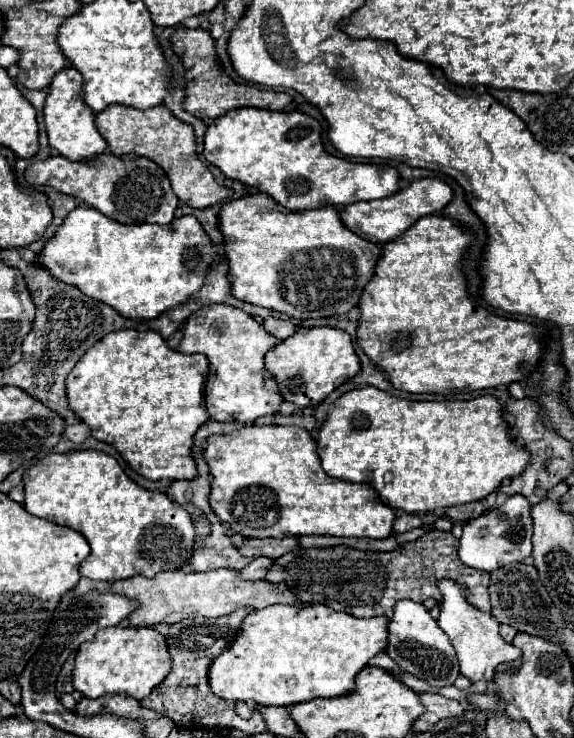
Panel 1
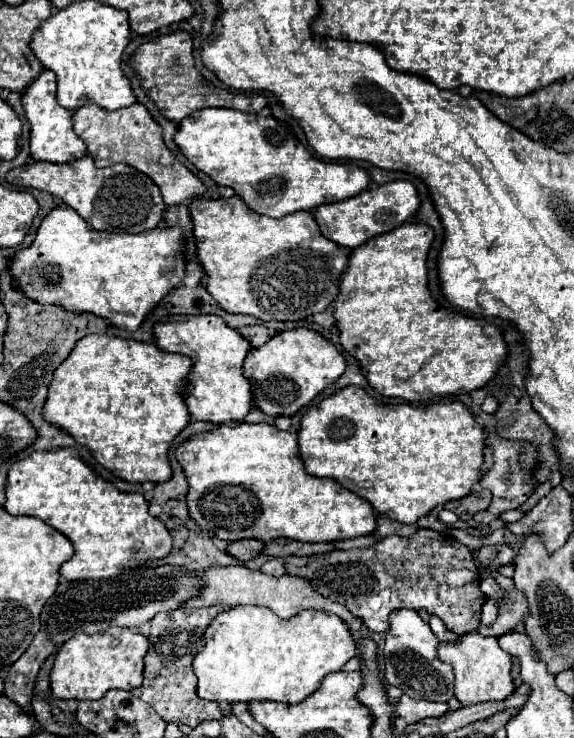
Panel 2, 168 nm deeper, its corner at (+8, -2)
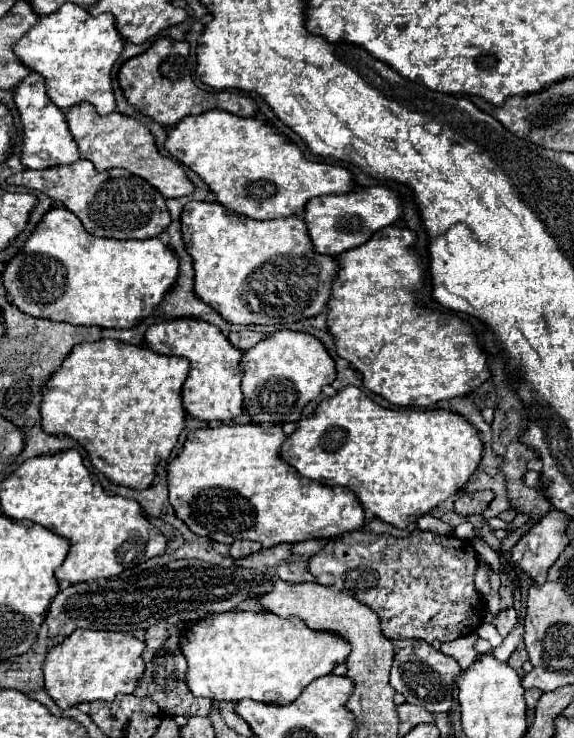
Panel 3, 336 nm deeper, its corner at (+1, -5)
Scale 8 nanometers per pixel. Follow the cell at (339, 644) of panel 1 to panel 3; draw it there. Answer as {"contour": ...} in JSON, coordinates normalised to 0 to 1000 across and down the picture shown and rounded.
{"contour":[[[395,828],[336,844],[315,869],[315,882],[329,898],[326,928],[340,944],[364,944],[371,950],[441,947],[455,953],[503,955],[545,920],[573,915],[587,901],[601,898],[611,877],[594,860],[538,852],[517,836],[490,839],[465,828]]]}

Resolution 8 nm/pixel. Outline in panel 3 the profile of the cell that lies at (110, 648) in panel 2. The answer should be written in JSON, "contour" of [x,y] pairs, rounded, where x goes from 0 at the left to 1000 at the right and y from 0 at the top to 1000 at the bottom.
{"contour":[[[134,852],[85,882],[75,901],[78,934],[106,961],[148,950],[193,950],[204,939],[232,939],[253,912],[249,882],[253,871],[228,858]]]}

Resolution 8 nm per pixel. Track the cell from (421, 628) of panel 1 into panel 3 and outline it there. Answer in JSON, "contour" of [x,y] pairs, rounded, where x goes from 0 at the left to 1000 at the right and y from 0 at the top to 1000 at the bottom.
{"contour":[[[726,866],[720,874],[702,877],[688,893],[685,893],[685,904],[681,904],[681,931],[706,942],[709,953],[720,955],[733,955],[751,966],[765,966],[765,963],[782,963],[789,955],[789,925],[793,917],[800,915],[803,904],[800,898],[768,885],[765,879],[758,879],[754,874],[740,871],[740,866]]]}

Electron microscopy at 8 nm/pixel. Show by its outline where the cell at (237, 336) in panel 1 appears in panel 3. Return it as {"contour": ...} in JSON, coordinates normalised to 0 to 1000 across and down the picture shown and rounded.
{"contour":[[[301,432],[291,438],[270,438],[253,451],[256,470],[280,481],[308,481],[333,489],[333,503],[319,519],[319,551],[347,570],[406,570],[423,560],[420,533],[420,484],[423,476],[402,467],[378,440],[350,432]]]}

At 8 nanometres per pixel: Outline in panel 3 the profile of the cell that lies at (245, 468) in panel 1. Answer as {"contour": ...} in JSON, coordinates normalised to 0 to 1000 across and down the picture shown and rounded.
{"contour":[[[382,576],[333,584],[319,603],[319,614],[291,630],[294,679],[305,698],[322,706],[336,722],[395,738],[406,738],[416,730],[434,730],[451,733],[458,741],[476,741],[486,736],[577,730],[608,720],[629,720],[636,711],[636,692],[618,668],[594,657],[570,660],[524,646],[490,622],[490,603],[497,595],[500,589],[490,576]]]}

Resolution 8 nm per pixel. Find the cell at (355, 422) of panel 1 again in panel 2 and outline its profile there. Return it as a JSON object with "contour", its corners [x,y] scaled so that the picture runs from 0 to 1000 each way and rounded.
{"contour":[[[603,523],[589,534],[544,547],[526,564],[519,583],[519,618],[540,645],[589,650],[599,661],[641,678],[655,694],[700,710],[725,710],[756,686],[819,669],[822,656],[836,648],[840,610],[843,583],[801,545],[756,553],[669,550],[624,523]]]}

